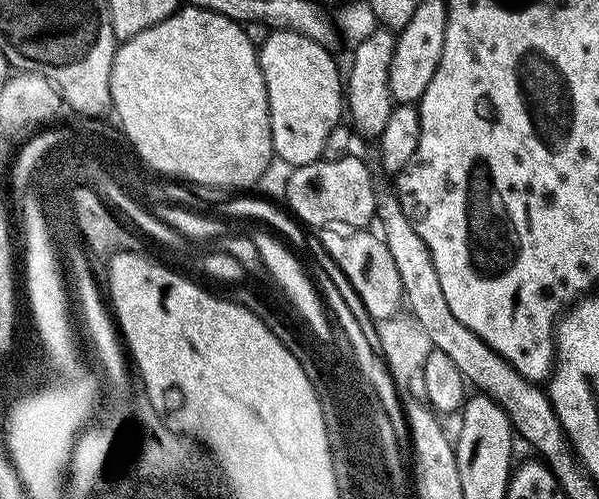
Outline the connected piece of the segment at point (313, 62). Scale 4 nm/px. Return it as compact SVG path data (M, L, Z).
M274 31L269 34L268 40L259 44L258 54L260 56L260 68L264 74L266 81L266 93L268 94L268 108L270 109L270 125L272 126L272 150L275 158L280 159L284 163L288 163L289 168L301 167L307 163L315 163L317 159L321 158L324 154L324 146L326 145L326 137L330 137L330 133L336 127L341 126L343 116L346 111L346 87L342 82L342 71L336 68L336 63L333 52L327 51L322 45L318 45L314 41L310 41L310 37L302 37L297 31Z

